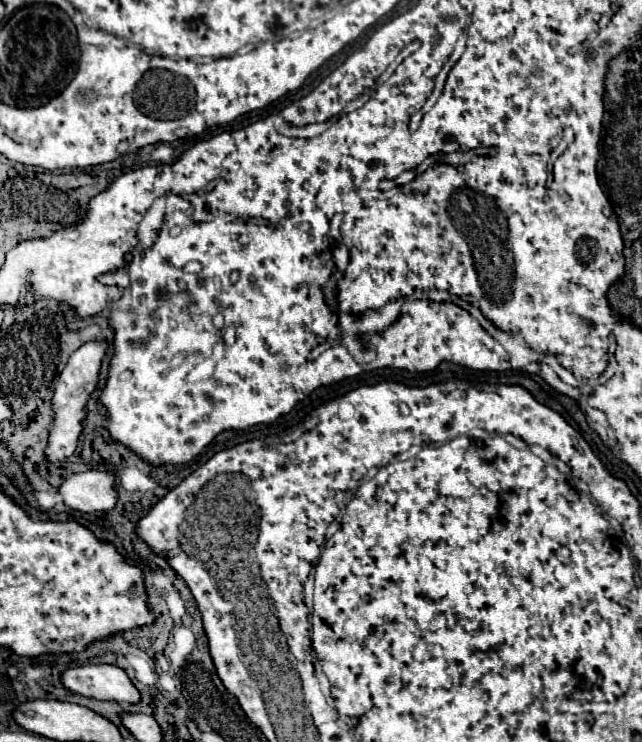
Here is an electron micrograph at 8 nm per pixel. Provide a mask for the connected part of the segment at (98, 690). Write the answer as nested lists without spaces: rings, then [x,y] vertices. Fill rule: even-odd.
[[[84,665],[64,671],[62,683],[66,689],[100,699],[100,701],[116,701],[116,703],[140,703],[140,691],[134,687],[124,669],[116,665]]]

